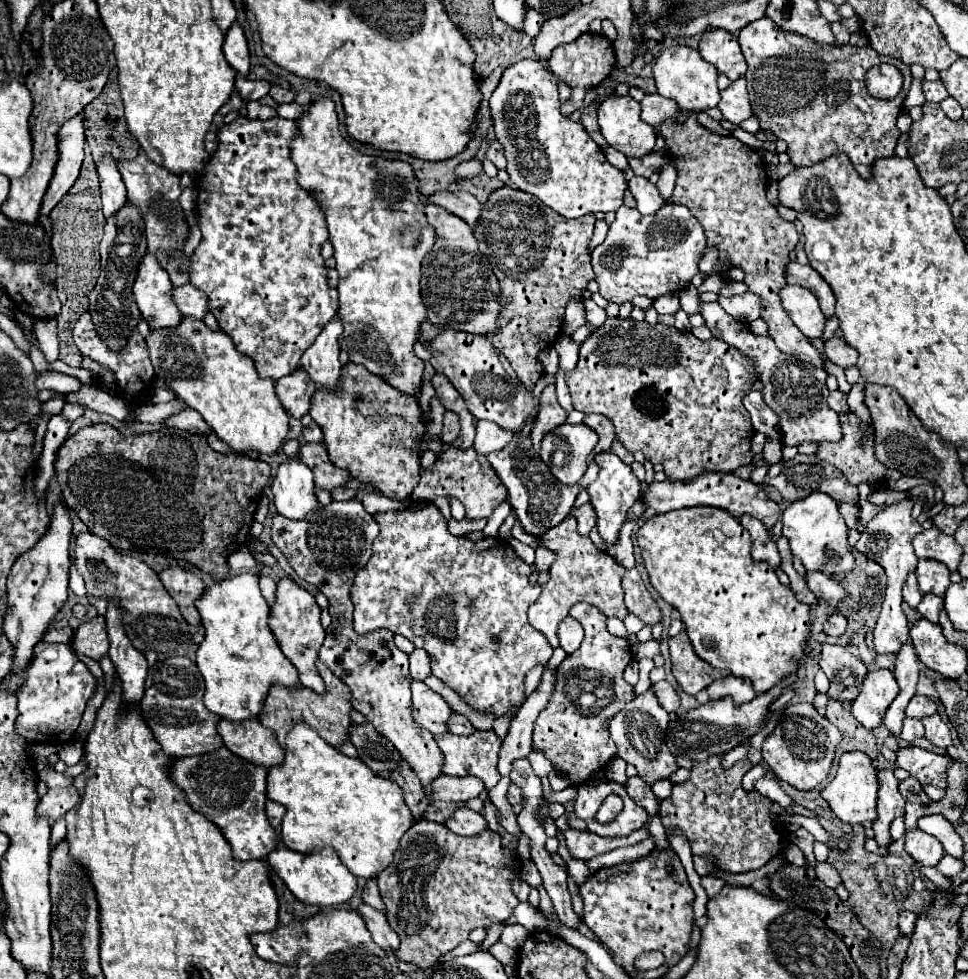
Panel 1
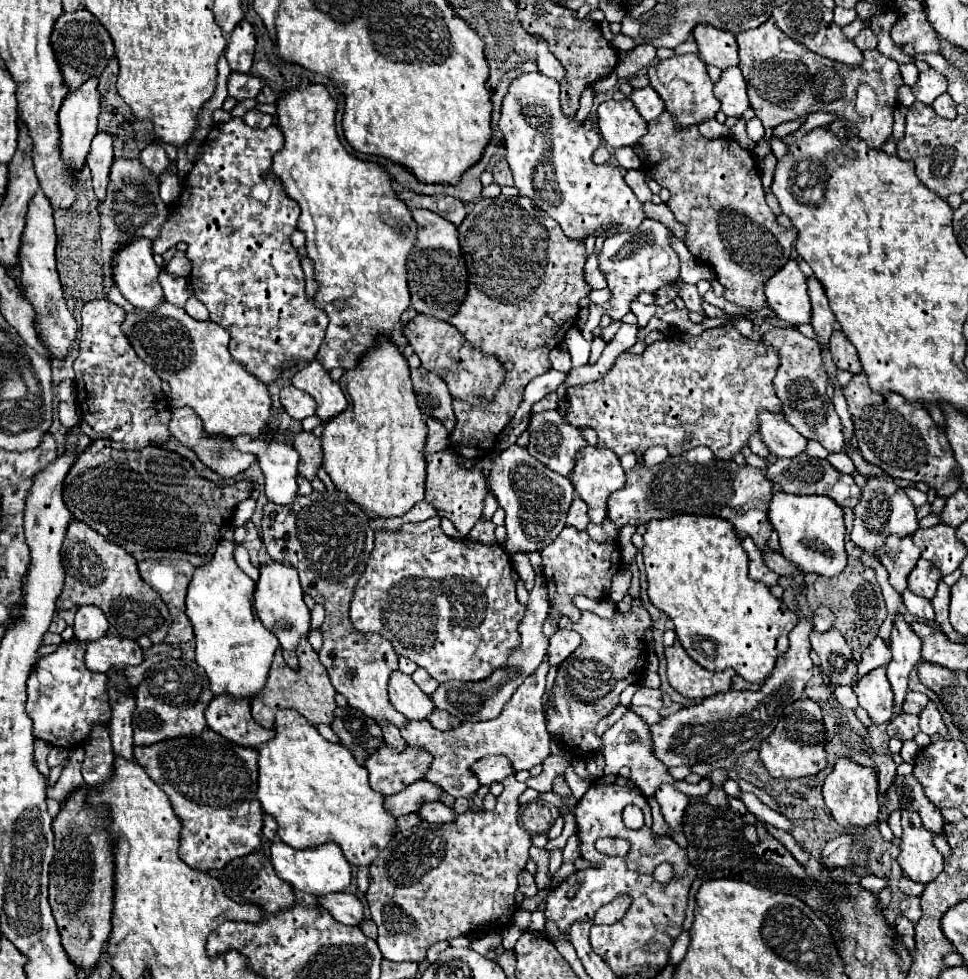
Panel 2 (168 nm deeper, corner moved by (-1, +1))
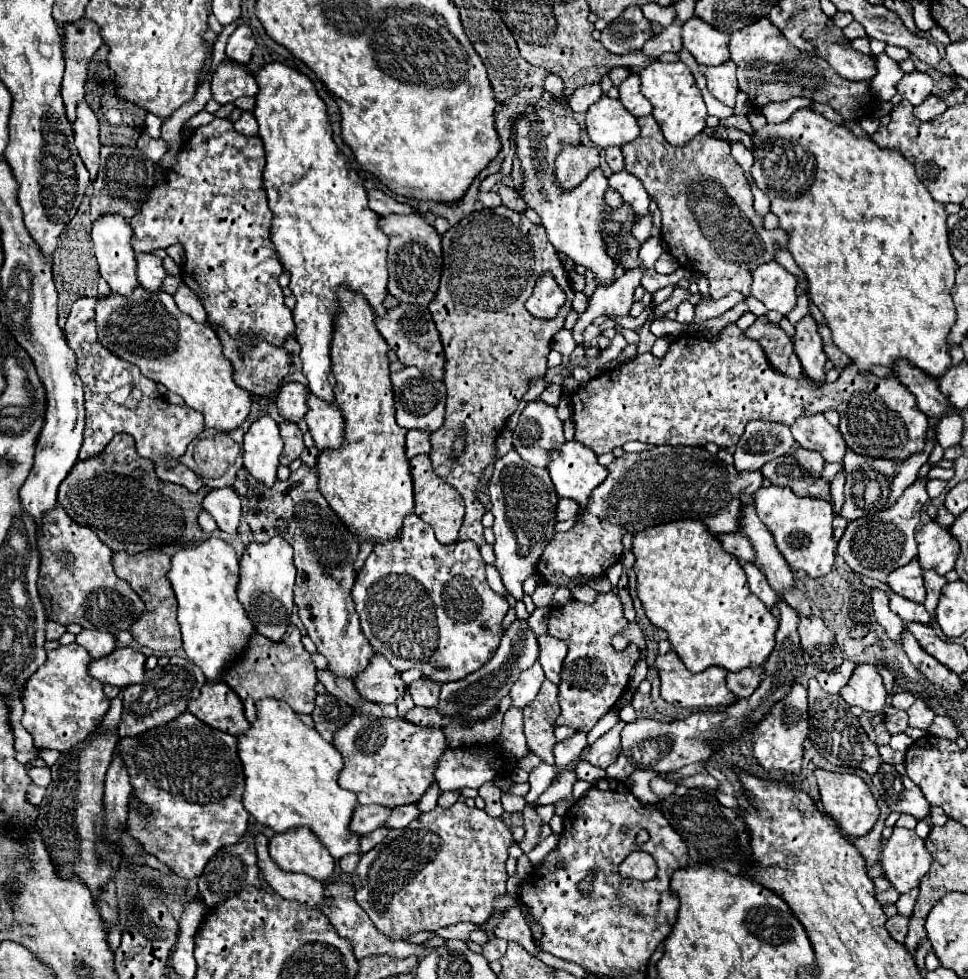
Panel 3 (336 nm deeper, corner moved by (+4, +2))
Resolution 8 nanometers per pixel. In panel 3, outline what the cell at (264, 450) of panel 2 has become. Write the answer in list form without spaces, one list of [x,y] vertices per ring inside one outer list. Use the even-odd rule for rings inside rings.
[[[260,415],[244,435],[244,469],[258,481],[264,481],[264,485],[272,487],[276,481],[282,447],[284,443],[280,439],[276,421],[270,415]]]

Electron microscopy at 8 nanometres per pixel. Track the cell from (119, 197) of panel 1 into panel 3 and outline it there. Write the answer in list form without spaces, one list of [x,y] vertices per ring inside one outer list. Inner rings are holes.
[[[86,101],[78,103],[78,115],[72,127],[74,127],[78,153],[94,181],[98,173],[98,161],[100,161],[100,139],[98,139],[98,119]]]

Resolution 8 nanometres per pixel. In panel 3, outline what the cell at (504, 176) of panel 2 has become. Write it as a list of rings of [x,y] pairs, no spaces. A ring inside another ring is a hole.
[[[500,187],[498,195],[502,197],[502,205],[506,205],[508,209],[524,215],[526,213],[526,203],[520,199],[520,195],[516,195],[516,191],[512,191],[510,187]]]

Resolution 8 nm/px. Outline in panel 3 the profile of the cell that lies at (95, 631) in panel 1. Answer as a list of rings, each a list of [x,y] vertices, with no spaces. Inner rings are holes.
[[[118,647],[114,653],[94,659],[90,663],[90,675],[100,683],[110,683],[116,687],[126,687],[132,683],[142,683],[146,657],[130,647]]]

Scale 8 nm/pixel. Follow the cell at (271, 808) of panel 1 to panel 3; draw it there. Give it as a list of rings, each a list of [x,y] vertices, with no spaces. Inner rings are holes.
[[[262,833],[256,835],[256,851],[258,851],[258,867],[262,869],[264,879],[280,897],[298,901],[312,909],[318,909],[318,905],[328,903],[324,899],[324,883],[320,883],[308,875],[302,875],[302,873],[274,871],[276,863],[268,855],[268,839]]]

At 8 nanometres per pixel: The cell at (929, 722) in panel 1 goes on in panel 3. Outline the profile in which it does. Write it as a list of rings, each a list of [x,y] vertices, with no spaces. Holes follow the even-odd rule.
[[[916,699],[914,705],[908,709],[908,725],[916,729],[928,729],[934,717],[934,711],[930,711],[930,707],[922,699]]]

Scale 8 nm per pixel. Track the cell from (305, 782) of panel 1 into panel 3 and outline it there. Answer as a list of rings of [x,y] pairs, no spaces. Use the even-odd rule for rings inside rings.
[[[264,697],[256,705],[256,721],[250,725],[248,731],[238,735],[238,757],[242,761],[246,789],[242,795],[244,809],[262,825],[272,827],[276,833],[288,831],[292,827],[312,827],[314,835],[330,849],[330,855],[338,861],[340,857],[348,855],[348,851],[358,849],[358,835],[350,833],[350,817],[356,807],[356,795],[344,791],[336,779],[342,771],[342,755],[326,743],[316,729],[304,725],[298,715],[280,699]]]

